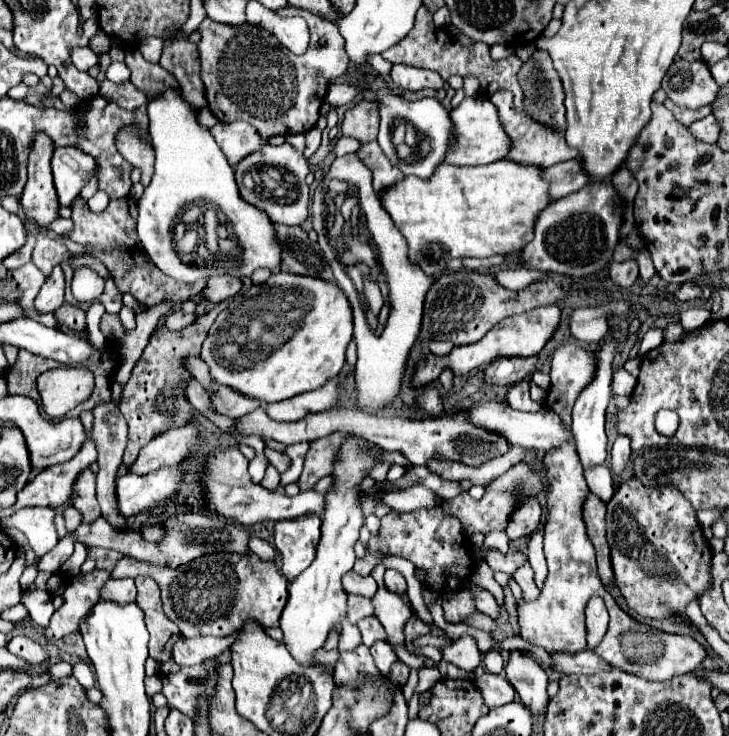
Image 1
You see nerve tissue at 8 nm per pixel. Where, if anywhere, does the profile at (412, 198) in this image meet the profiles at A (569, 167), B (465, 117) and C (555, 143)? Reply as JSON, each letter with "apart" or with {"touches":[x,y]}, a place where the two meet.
{"A":{"touches":[547,183]},"B":{"touches":[471,165]},"C":{"touches":[523,164]}}

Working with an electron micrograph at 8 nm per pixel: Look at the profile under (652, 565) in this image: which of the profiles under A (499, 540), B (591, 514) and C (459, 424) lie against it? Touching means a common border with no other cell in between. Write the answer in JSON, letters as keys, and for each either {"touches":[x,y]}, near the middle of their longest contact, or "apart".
{"A":"apart","B":{"touches":[609,546]},"C":"apart"}

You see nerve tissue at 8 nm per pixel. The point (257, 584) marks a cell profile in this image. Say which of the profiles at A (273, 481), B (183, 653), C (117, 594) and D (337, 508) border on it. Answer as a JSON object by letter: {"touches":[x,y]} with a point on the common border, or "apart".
{"A":"apart","B":{"touches":[207,635]},"C":{"touches":[123,578]},"D":{"touches":[284,605]}}

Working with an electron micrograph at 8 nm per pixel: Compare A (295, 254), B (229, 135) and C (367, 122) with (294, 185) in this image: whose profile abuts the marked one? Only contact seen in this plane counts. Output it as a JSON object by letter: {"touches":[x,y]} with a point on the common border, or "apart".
{"A":{"touches":[287,224]},"B":{"touches":[250,153]},"C":"apart"}

